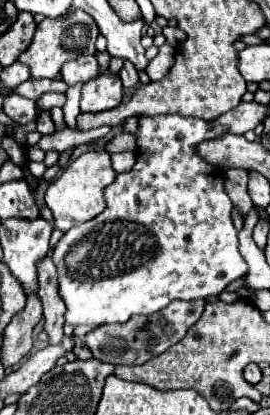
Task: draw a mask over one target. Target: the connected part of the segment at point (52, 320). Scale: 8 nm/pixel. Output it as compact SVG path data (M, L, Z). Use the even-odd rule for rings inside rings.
M50 257L42 259L38 265L38 285L38 297L44 307L44 329L50 337L50 343L56 345L64 337L64 301L60 301L56 265Z

